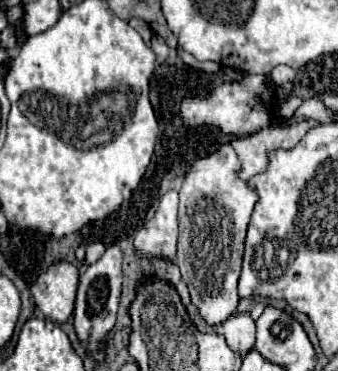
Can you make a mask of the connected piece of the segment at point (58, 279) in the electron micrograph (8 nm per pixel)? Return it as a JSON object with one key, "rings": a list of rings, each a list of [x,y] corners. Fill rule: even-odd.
{"rings":[[[57,262],[37,278],[37,282],[31,286],[31,292],[45,318],[59,324],[67,322],[75,306],[77,278],[79,272],[69,262]]]}

